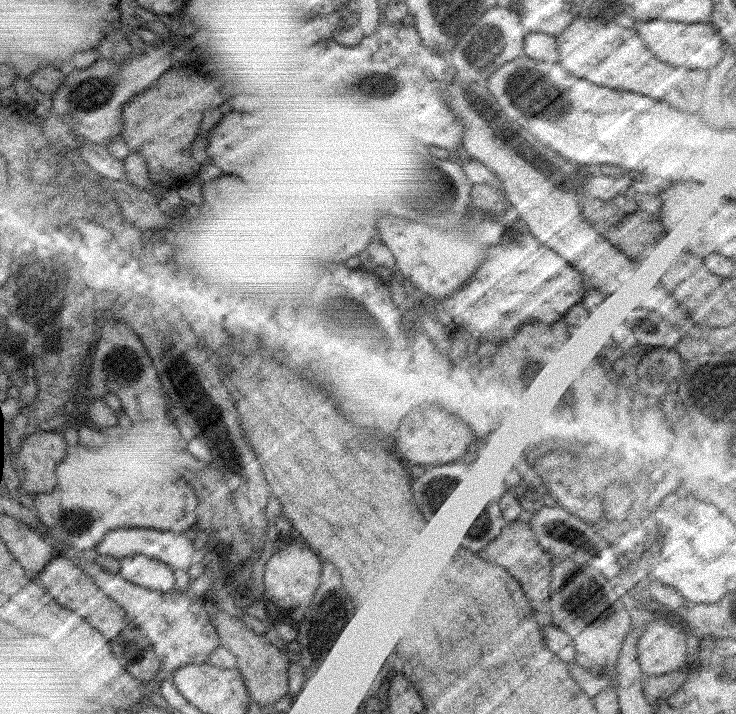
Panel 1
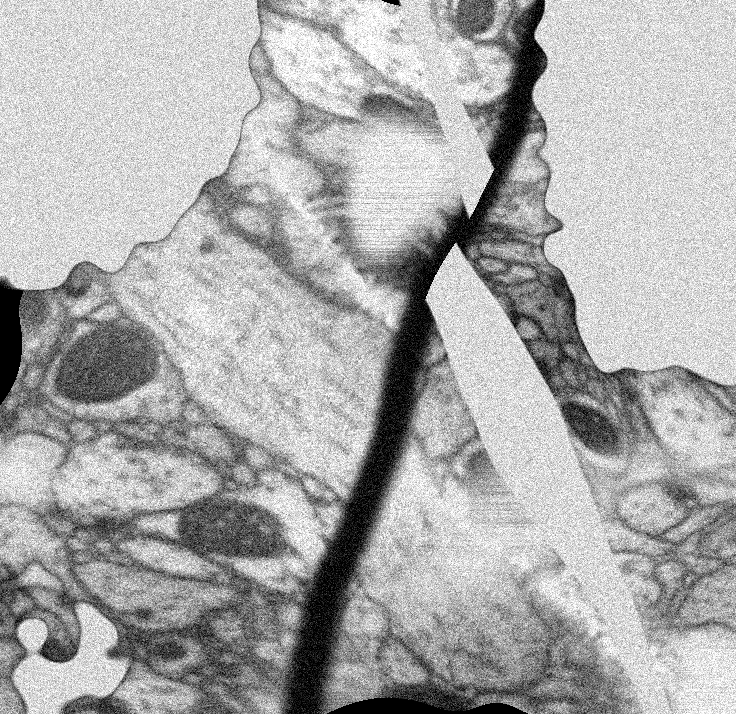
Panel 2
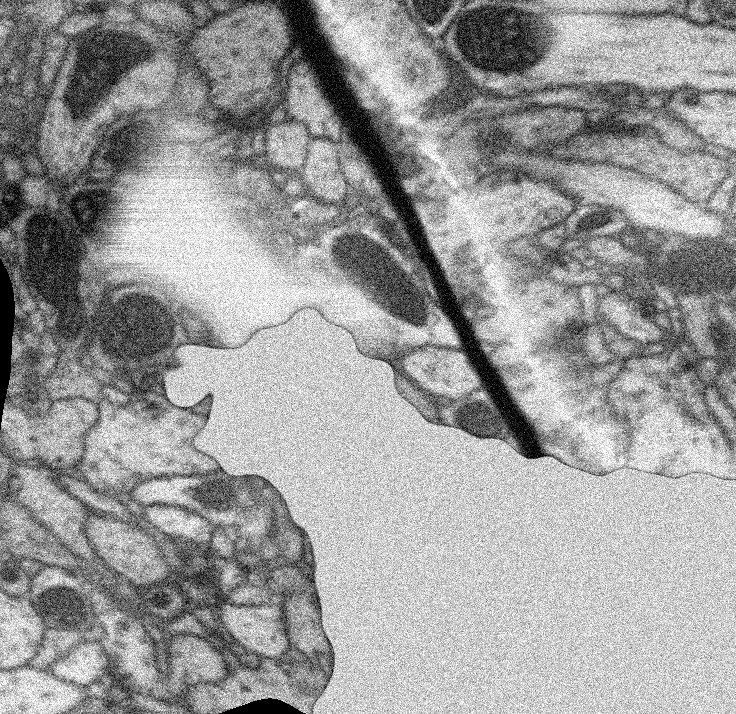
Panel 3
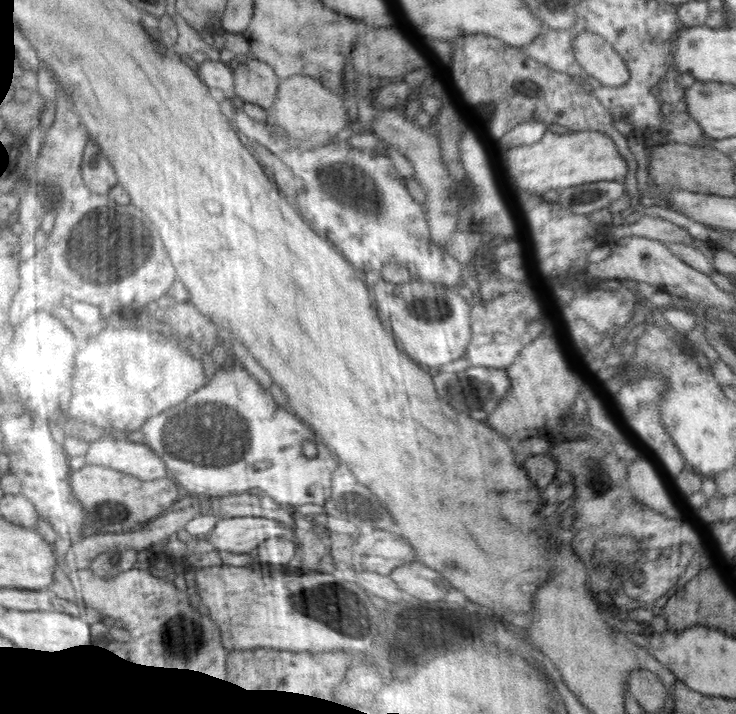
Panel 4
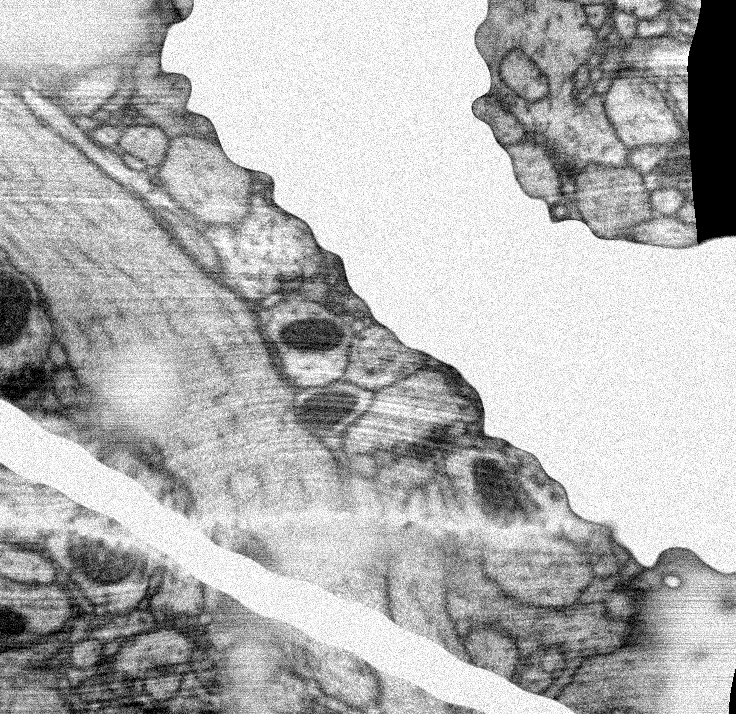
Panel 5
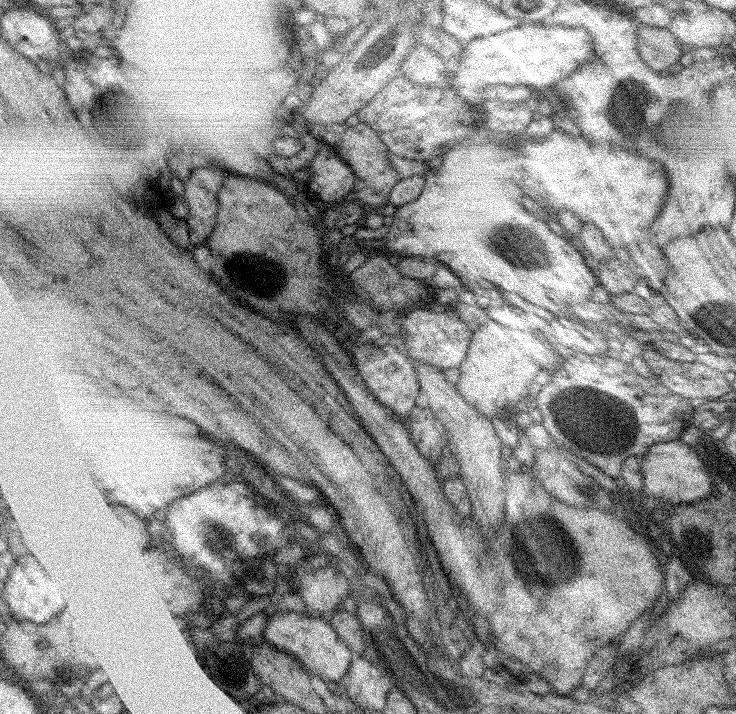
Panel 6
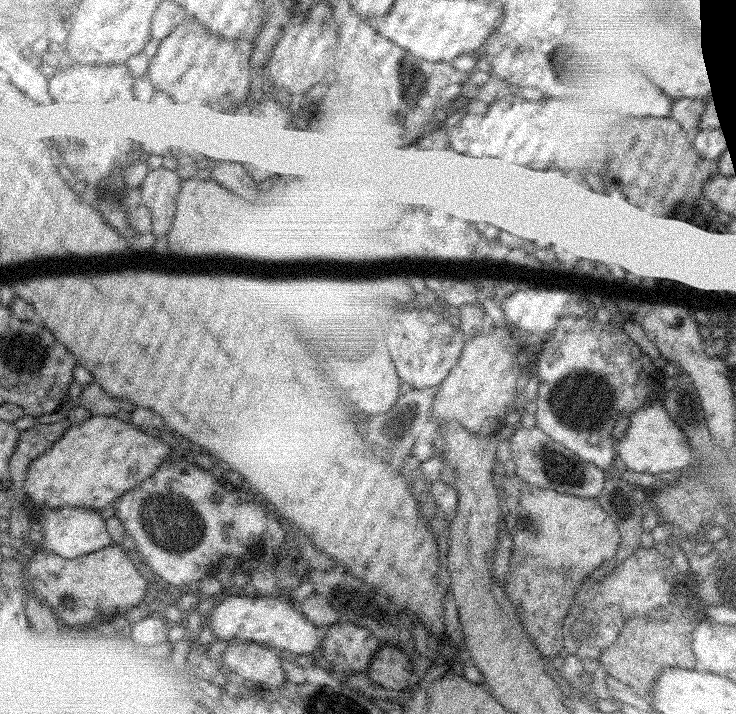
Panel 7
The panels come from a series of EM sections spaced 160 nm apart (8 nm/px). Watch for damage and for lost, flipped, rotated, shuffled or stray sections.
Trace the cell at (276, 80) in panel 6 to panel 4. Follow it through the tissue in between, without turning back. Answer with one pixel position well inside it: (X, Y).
(285, 29)

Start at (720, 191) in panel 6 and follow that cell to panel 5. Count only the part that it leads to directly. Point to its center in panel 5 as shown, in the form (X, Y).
(559, 37)

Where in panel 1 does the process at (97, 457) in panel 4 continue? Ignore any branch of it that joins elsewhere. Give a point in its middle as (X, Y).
(153, 575)

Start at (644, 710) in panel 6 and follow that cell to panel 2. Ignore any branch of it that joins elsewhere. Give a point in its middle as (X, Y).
(721, 597)

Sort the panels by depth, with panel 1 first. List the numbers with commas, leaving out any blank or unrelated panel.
1, 3, 2, 4, 5, 7, 6

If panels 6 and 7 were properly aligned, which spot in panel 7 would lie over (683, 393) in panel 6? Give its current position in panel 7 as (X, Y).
(661, 341)

